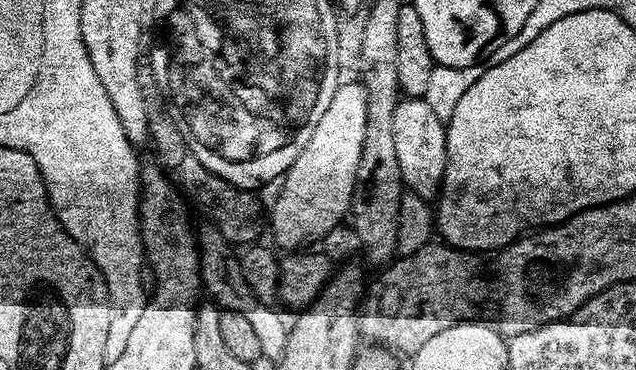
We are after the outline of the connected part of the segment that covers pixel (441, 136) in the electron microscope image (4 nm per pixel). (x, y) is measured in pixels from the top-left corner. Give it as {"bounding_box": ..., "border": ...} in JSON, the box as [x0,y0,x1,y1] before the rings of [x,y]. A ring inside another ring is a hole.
{"bounding_box":[392,97,446,196],"border":[[[402,97],[399,98],[394,112],[392,113],[392,142],[396,145],[396,161],[400,165],[402,182],[407,188],[410,187],[415,196],[439,194],[442,186],[442,176],[445,173],[446,159],[446,127],[443,120],[438,119],[435,112],[422,97]]]}

